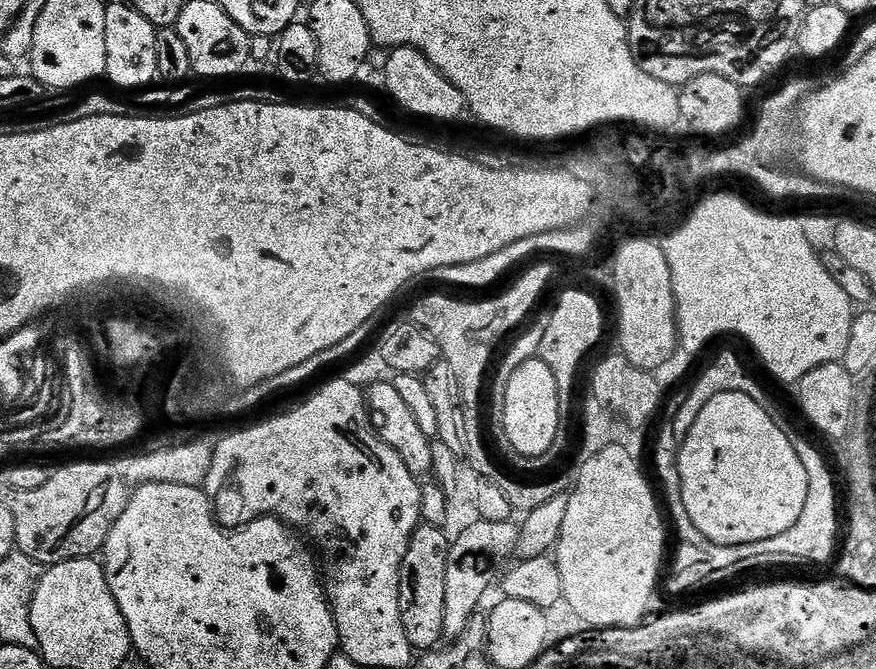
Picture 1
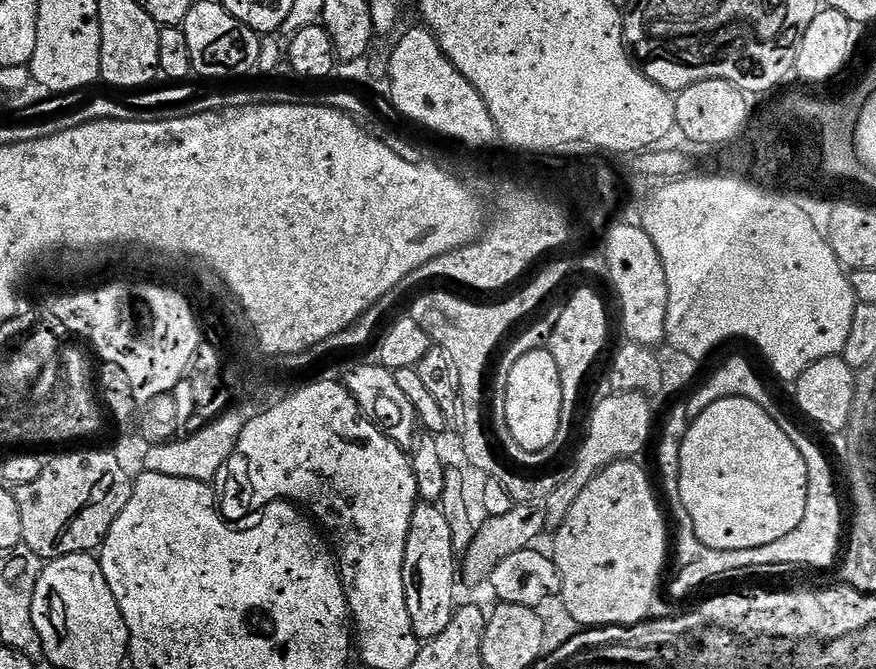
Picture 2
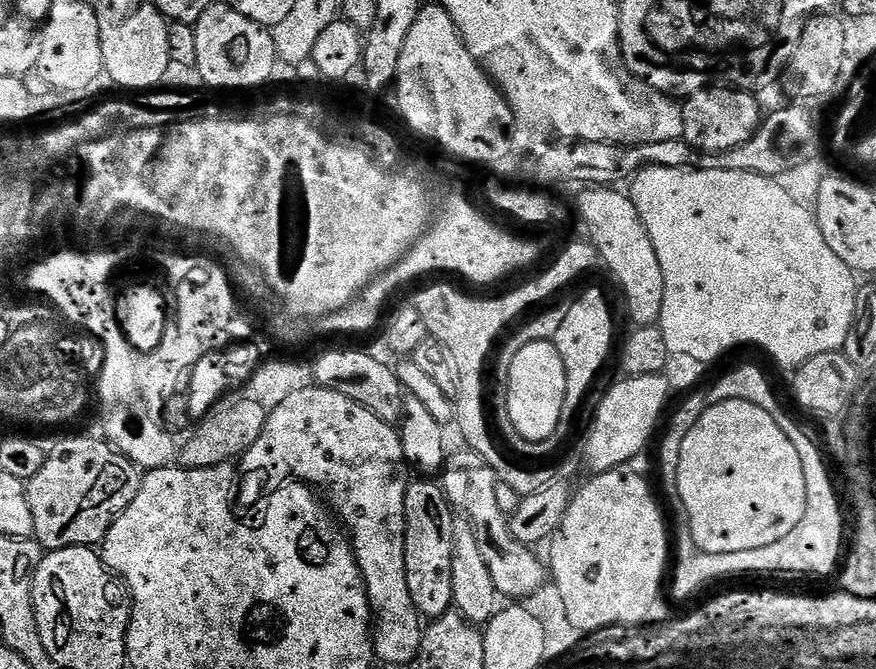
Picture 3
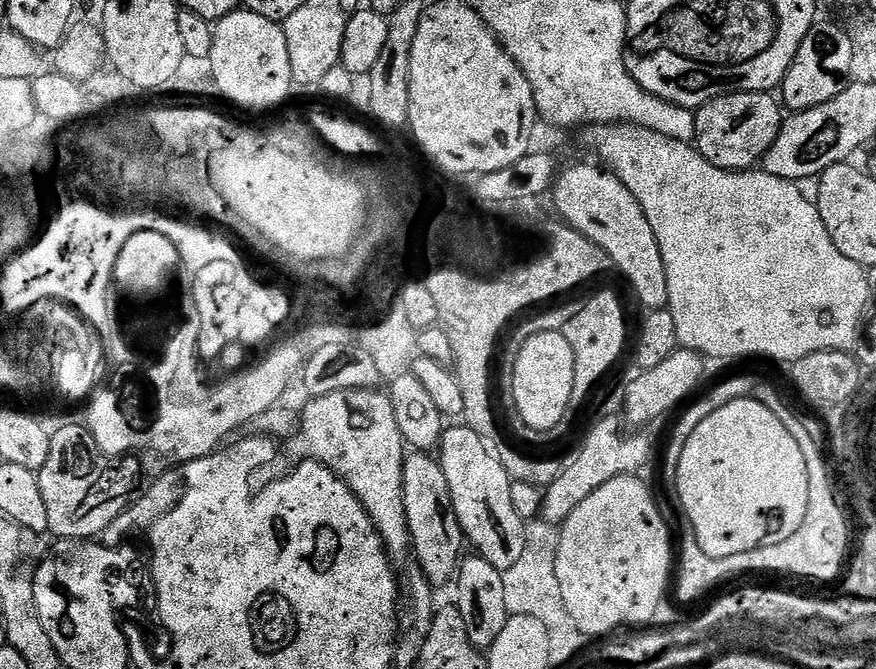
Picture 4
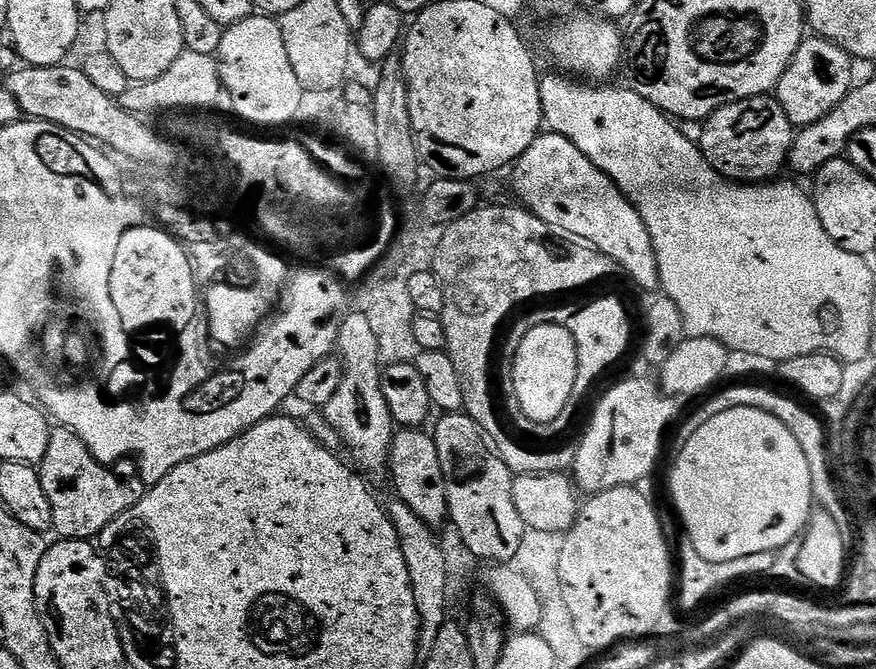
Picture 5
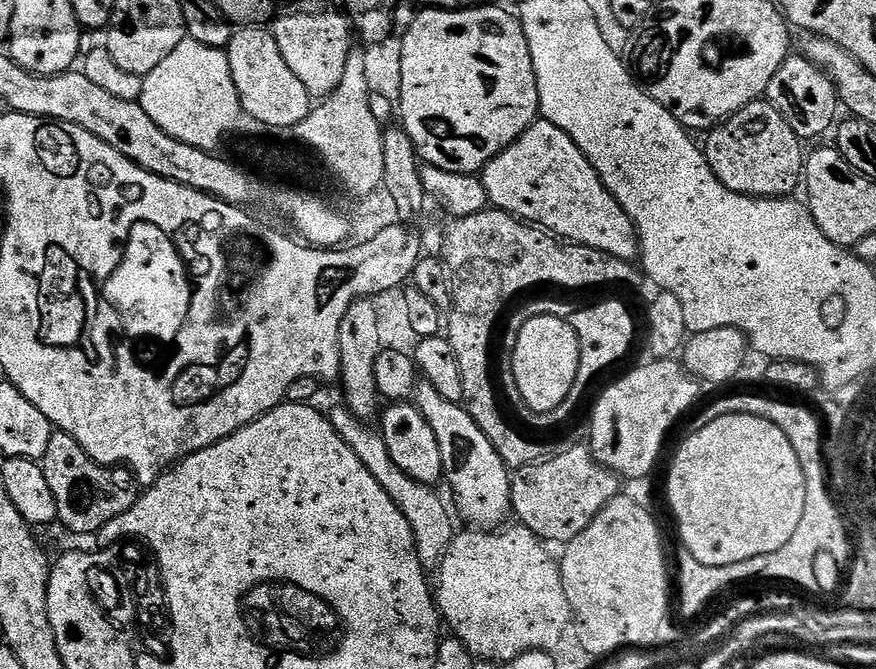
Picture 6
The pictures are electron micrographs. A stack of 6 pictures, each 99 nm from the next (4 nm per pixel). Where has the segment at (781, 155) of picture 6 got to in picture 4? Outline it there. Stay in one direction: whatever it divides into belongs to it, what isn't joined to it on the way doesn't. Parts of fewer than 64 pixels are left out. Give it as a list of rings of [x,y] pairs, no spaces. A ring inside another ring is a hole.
[[[729,92],[727,96],[714,98],[695,109],[694,147],[706,158],[706,162],[719,168],[721,172],[755,169],[780,133],[780,112],[782,113],[782,108],[777,97],[767,92]]]

